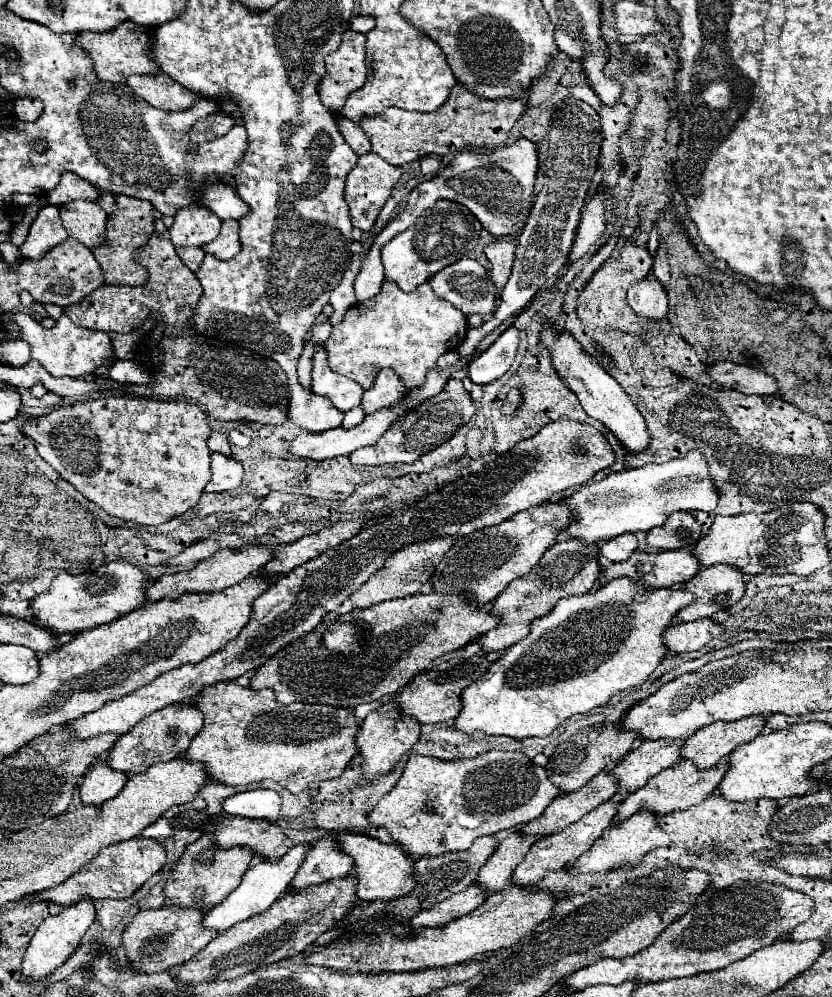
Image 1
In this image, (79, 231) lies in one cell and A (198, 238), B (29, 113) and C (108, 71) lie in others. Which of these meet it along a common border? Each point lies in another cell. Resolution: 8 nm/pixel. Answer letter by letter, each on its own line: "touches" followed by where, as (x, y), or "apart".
A: apart
B: apart
C: apart

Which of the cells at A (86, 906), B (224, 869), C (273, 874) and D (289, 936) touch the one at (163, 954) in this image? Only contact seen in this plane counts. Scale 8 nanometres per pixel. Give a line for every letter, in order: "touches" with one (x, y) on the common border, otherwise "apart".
A: apart
B: touches (186, 908)
C: touches (207, 928)
D: touches (196, 954)

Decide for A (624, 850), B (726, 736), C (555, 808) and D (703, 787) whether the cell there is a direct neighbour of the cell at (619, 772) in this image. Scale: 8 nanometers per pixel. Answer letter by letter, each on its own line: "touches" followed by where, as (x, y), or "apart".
A: apart
B: touches (681, 749)
C: touches (615, 780)
D: touches (652, 776)

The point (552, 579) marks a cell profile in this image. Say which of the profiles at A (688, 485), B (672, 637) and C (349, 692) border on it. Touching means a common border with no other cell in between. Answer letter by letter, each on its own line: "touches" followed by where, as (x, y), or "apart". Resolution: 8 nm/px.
A: touches (579, 540)
B: apart
C: touches (496, 626)

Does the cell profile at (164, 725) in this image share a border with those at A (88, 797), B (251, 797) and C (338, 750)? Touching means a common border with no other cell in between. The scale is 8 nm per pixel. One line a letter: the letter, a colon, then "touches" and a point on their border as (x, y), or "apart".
A: touches (114, 769)
B: apart
C: touches (199, 729)

